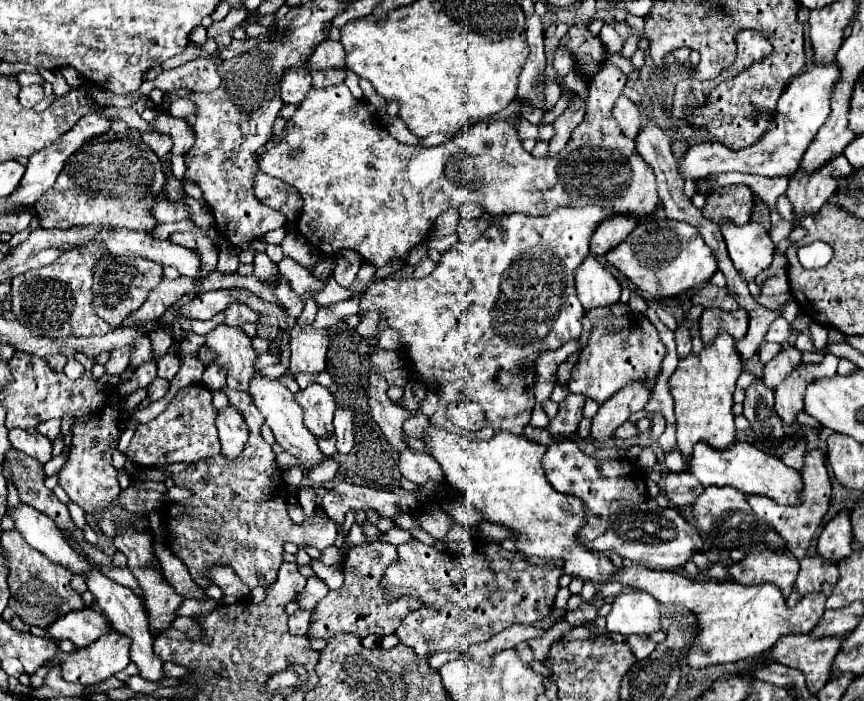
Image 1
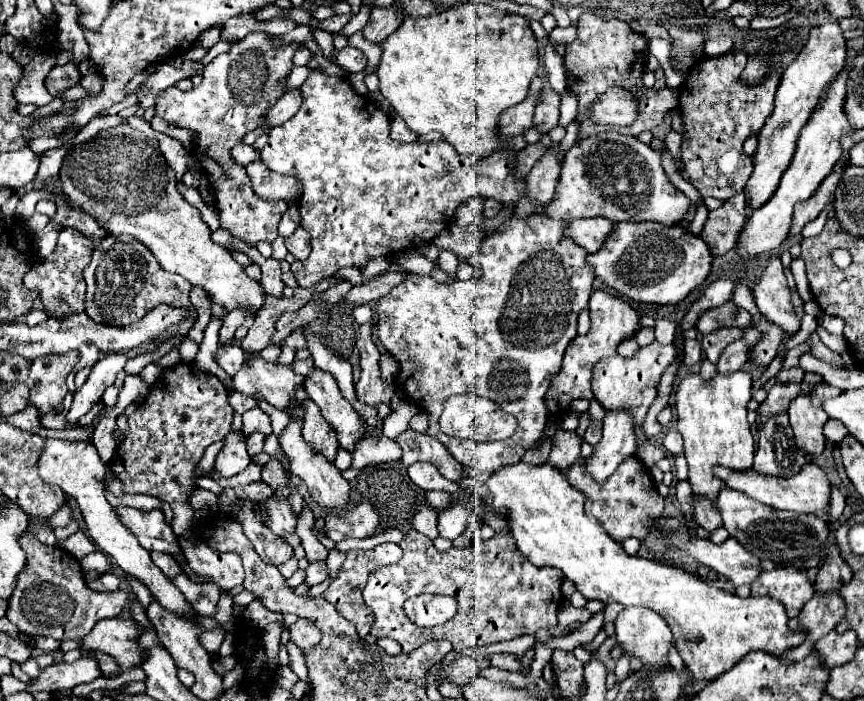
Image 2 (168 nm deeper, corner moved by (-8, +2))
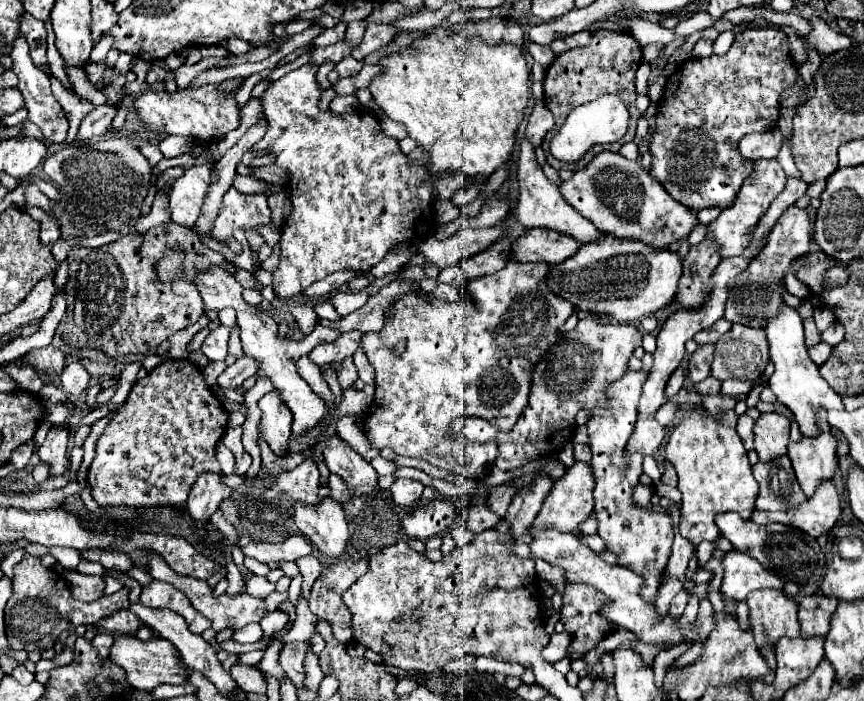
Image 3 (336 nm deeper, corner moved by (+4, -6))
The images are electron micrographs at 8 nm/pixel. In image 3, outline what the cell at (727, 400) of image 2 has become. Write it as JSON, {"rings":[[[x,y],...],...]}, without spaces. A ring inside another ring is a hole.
{"rings":[[[693,407],[685,413],[681,423],[671,429],[669,441],[665,443],[665,455],[675,465],[679,477],[681,499],[681,521],[679,533],[693,545],[701,541],[715,541],[719,537],[717,525],[713,521],[719,511],[737,511],[741,517],[749,517],[755,507],[757,481],[751,475],[751,463],[743,441],[739,439],[735,425],[737,413],[721,411],[719,417],[705,415],[703,409]]]}

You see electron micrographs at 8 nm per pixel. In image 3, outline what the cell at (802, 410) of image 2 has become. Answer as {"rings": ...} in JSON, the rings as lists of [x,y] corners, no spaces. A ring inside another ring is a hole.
{"rings":[[[817,409],[815,425],[821,431],[817,437],[801,437],[799,441],[789,441],[787,445],[793,471],[807,497],[813,495],[821,479],[831,479],[837,469],[837,439],[831,435],[825,409]]]}

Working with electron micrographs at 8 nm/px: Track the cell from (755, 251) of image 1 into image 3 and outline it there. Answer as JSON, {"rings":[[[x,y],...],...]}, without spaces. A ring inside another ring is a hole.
{"rings":[[[783,303],[777,315],[767,321],[765,335],[769,341],[769,355],[775,365],[775,373],[769,379],[771,391],[785,407],[793,411],[803,435],[817,435],[817,427],[813,427],[813,411],[817,407],[843,409],[843,403],[841,397],[829,387],[829,383],[819,375],[819,367],[807,355],[807,347],[803,343],[803,323],[799,313]]]}

